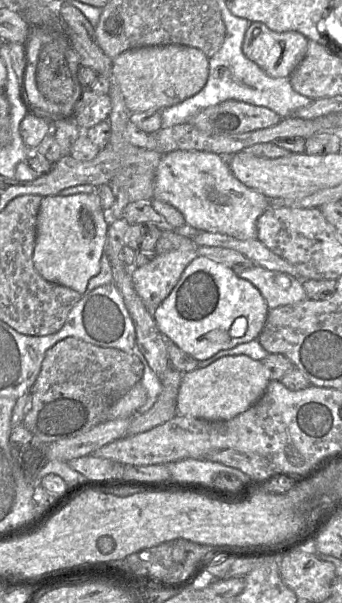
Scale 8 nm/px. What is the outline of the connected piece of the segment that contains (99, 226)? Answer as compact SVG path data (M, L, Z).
M97 191L42 197L33 252L37 272L49 282L71 288L81 295L87 293L89 280L100 271L109 218Z

